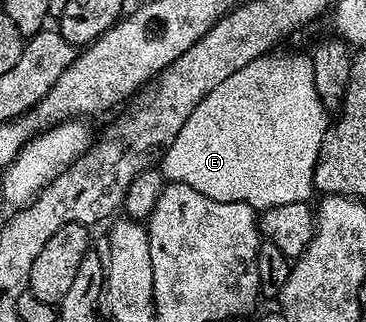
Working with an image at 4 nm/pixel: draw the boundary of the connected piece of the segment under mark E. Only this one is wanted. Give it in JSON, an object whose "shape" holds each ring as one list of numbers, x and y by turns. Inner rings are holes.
{"shape":[[278,53,258,57,253,59,253,63,241,67,241,71,233,71,233,75,229,75,229,79,225,79,225,83,217,83,217,87,213,87,213,91,209,91,209,95,205,95,205,99,201,99,201,103,197,103,193,115,189,115,189,119,185,119,185,127,181,127,181,131,177,131,177,139,173,139,169,151,165,151,163,156,161,172,168,182,185,183,189,187,193,187,193,191,201,191,201,195,209,195,209,199,217,199,221,203,247,203,256,211,262,211,269,207,281,207,285,203,307,201,310,198,310,193,313,193,315,164,319,158,323,137,329,128,329,113,324,109,317,93,317,83,314,79,310,56,290,57,287,53]]}

